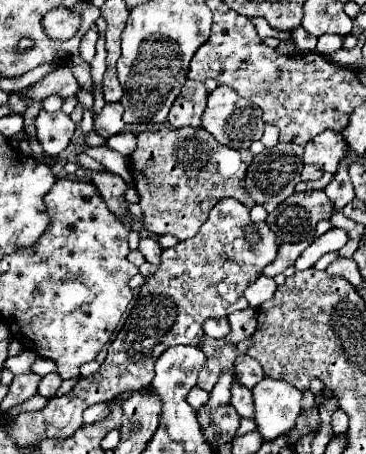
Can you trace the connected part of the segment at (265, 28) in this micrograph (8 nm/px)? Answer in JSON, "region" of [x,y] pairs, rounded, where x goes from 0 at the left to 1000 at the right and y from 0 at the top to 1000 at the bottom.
{"region":[[[680,40],[691,48],[691,57],[702,57],[702,75],[713,84],[730,84],[730,79],[746,79],[746,84],[762,84],[762,88],[784,88],[790,84],[790,70],[768,70],[768,66],[751,66],[735,48],[724,48],[719,40]]]}

